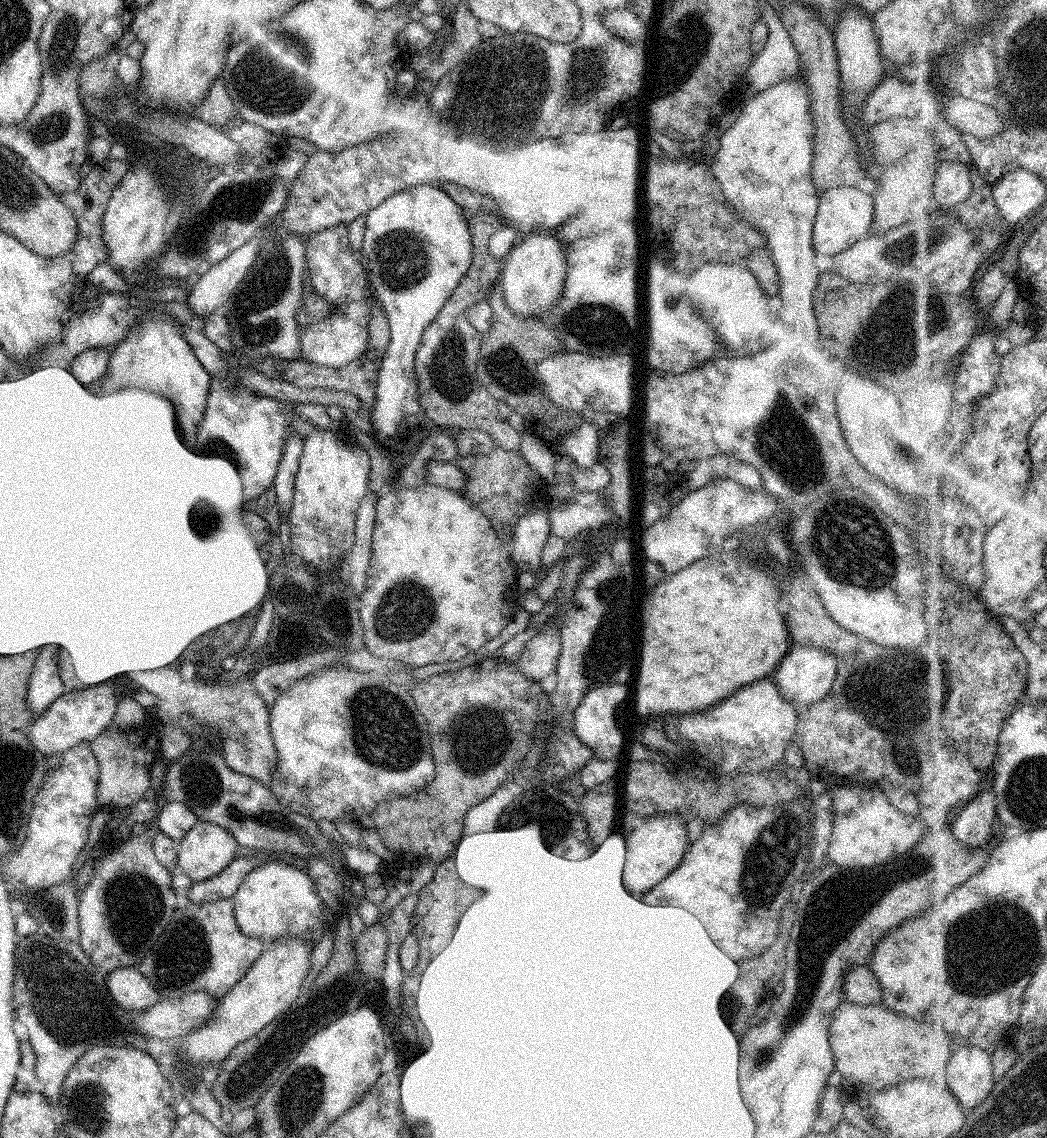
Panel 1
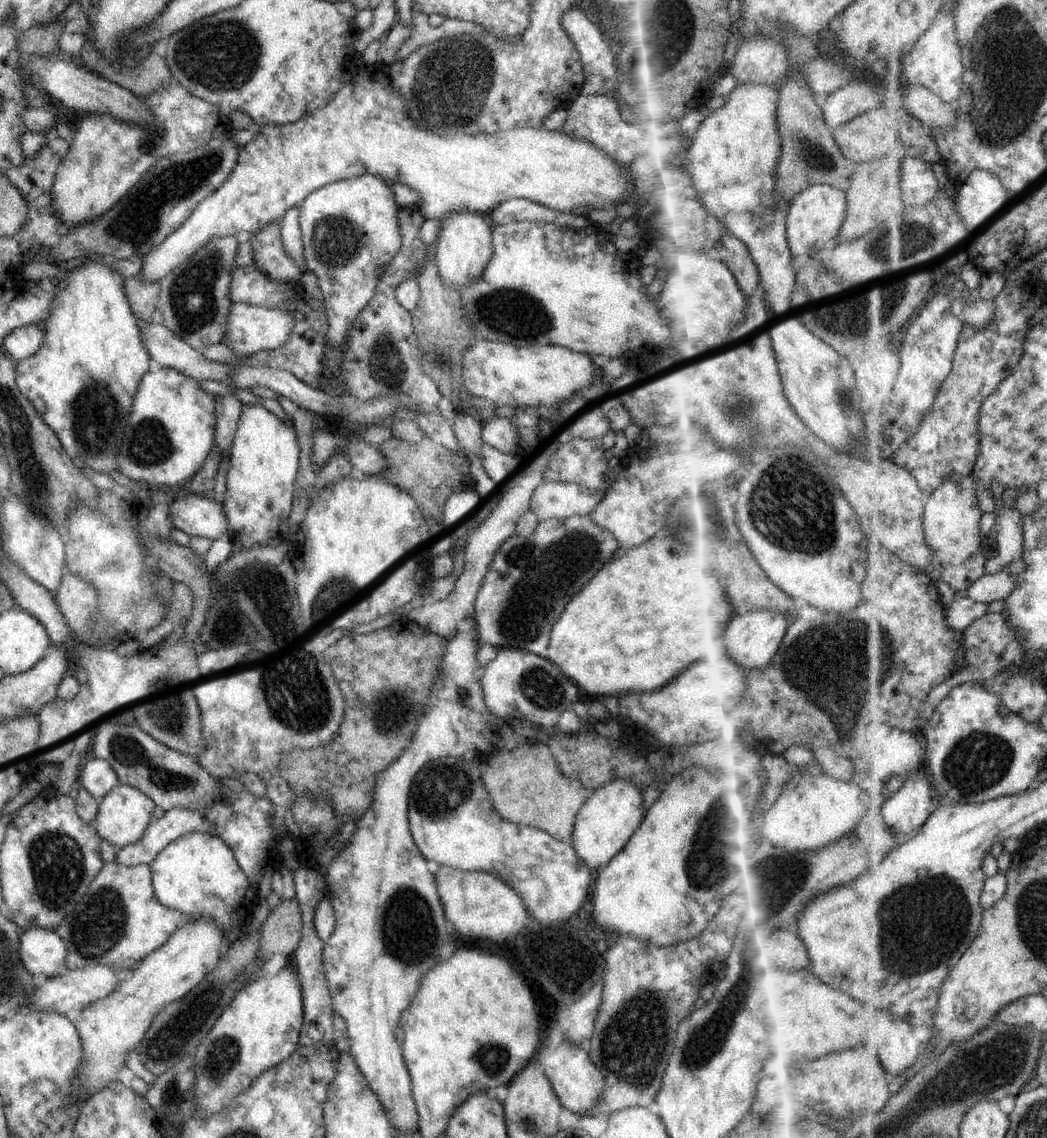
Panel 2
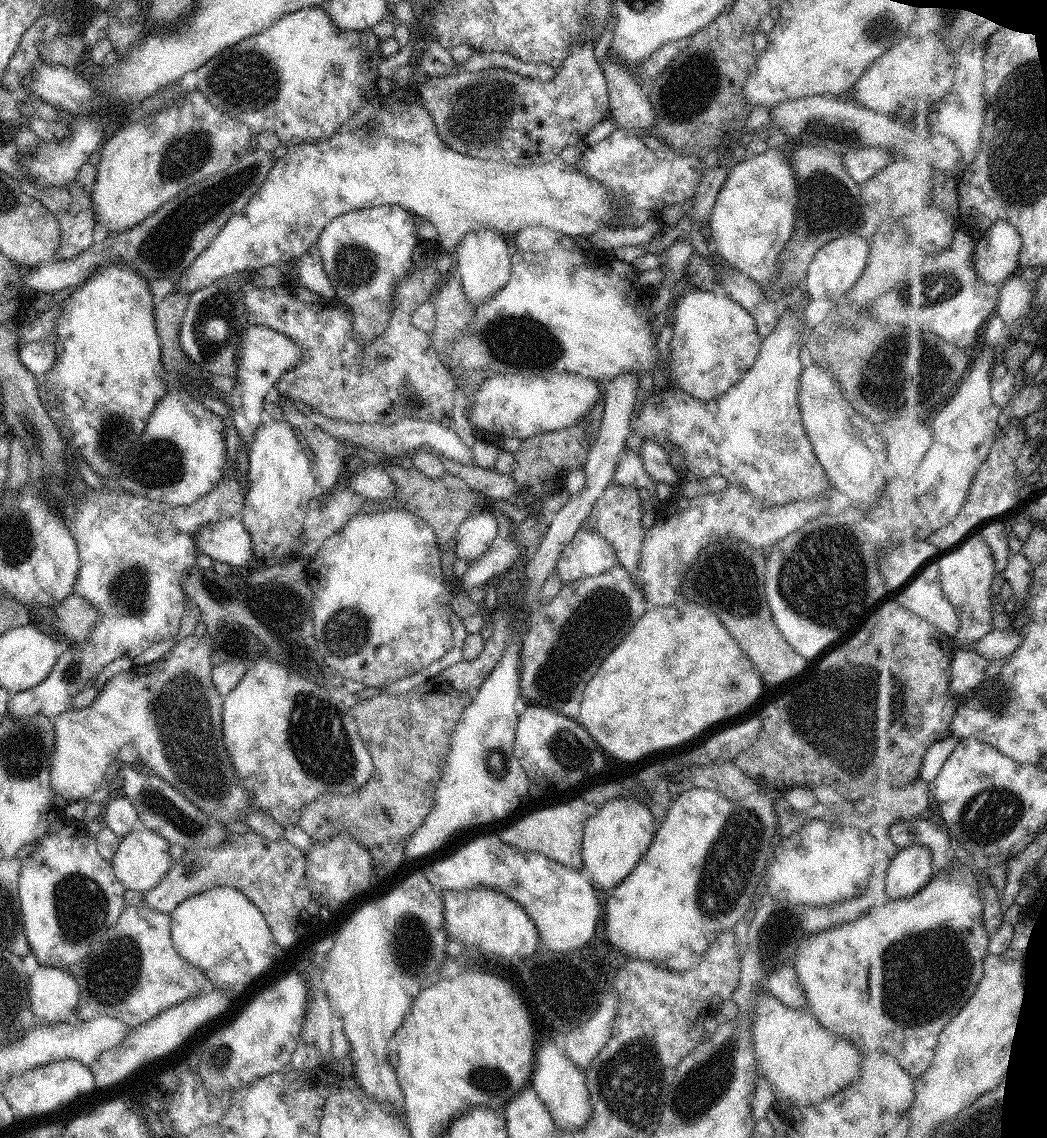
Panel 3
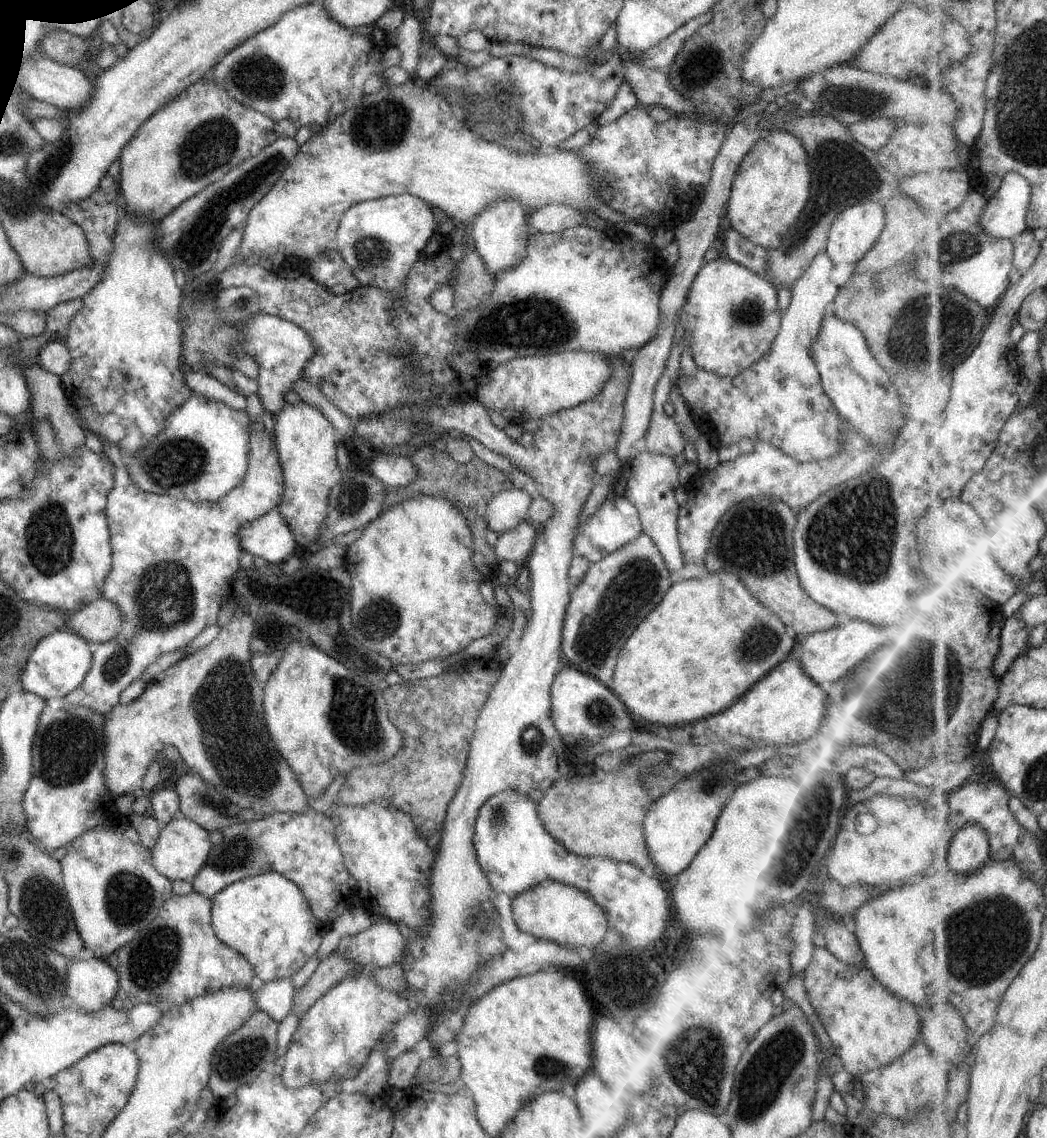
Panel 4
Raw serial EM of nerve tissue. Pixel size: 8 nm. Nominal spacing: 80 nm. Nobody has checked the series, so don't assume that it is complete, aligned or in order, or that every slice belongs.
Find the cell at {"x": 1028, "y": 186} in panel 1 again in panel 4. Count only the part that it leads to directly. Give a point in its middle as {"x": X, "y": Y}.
{"x": 1006, "y": 217}

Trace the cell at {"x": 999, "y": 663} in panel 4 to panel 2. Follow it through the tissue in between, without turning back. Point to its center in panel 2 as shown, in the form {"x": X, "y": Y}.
{"x": 964, "y": 612}

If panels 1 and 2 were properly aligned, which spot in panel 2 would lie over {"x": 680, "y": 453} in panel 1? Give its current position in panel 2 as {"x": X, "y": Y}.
{"x": 637, "y": 425}

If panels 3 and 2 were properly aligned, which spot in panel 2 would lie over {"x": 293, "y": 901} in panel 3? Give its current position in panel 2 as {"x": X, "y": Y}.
{"x": 267, "y": 843}

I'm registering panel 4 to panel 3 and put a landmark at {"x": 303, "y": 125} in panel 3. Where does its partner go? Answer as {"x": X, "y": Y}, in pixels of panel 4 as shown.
{"x": 318, "y": 118}

